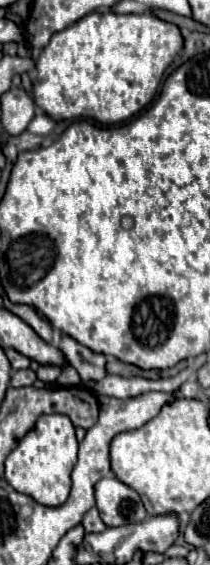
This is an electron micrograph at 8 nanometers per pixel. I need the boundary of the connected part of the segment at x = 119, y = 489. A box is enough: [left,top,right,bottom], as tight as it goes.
[95,477,147,527]

